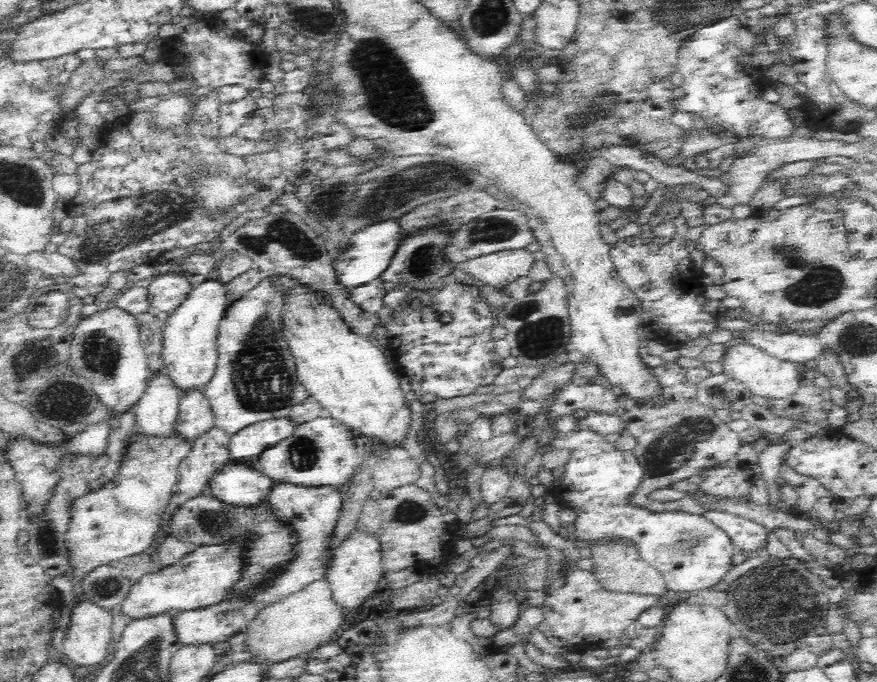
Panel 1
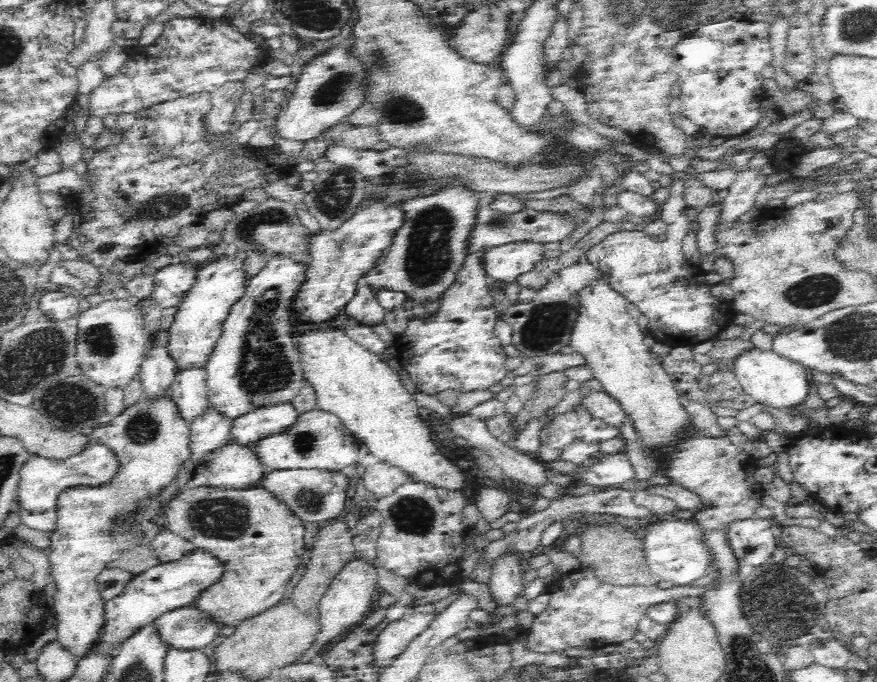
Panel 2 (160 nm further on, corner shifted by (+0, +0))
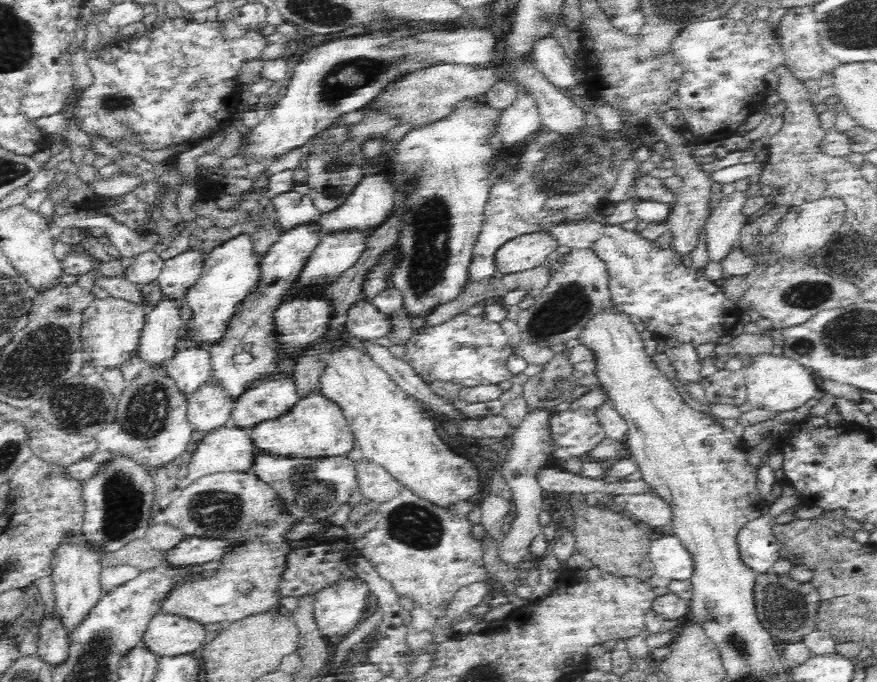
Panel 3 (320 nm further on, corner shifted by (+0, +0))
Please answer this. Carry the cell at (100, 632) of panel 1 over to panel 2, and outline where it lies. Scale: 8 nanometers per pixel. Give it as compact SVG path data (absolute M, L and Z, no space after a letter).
M165 397L158 403L142 400L138 405L124 410L108 427L94 429L88 435L89 441L102 443L112 449L119 462L116 474L104 485L69 487L60 494L57 501L56 528L52 531L47 550L50 571L56 583L56 592L52 599L57 620L56 642L75 659L86 658L92 652L92 648L101 640L102 628L106 626L105 602L97 591L95 578L108 563L118 560L120 554L142 542L144 532L141 525L138 523L126 527L124 522L138 522L146 508L142 504L150 504L152 500L160 498L160 492L166 486L174 484L176 474L191 455L190 434L191 428L178 415L176 404Z

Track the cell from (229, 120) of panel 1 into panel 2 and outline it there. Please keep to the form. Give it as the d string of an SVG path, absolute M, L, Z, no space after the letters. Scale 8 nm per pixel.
M174 18L166 22L164 32L150 46L138 46L128 51L123 66L114 74L106 77L89 94L89 115L104 117L108 114L136 112L152 105L179 99L195 92L208 92L212 101L210 114L204 116L206 129L213 134L232 133L236 125L236 105L244 92L244 80L252 68L263 66L267 54L254 39L234 30L229 22L206 20L206 18Z

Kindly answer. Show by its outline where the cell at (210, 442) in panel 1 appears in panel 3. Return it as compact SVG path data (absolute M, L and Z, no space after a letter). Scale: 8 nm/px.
M210 380L205 386L202 386L198 392L188 399L187 418L194 432L206 432L207 436L212 432L220 431L231 424L232 410L235 402L222 393L220 387L214 385L214 380Z

